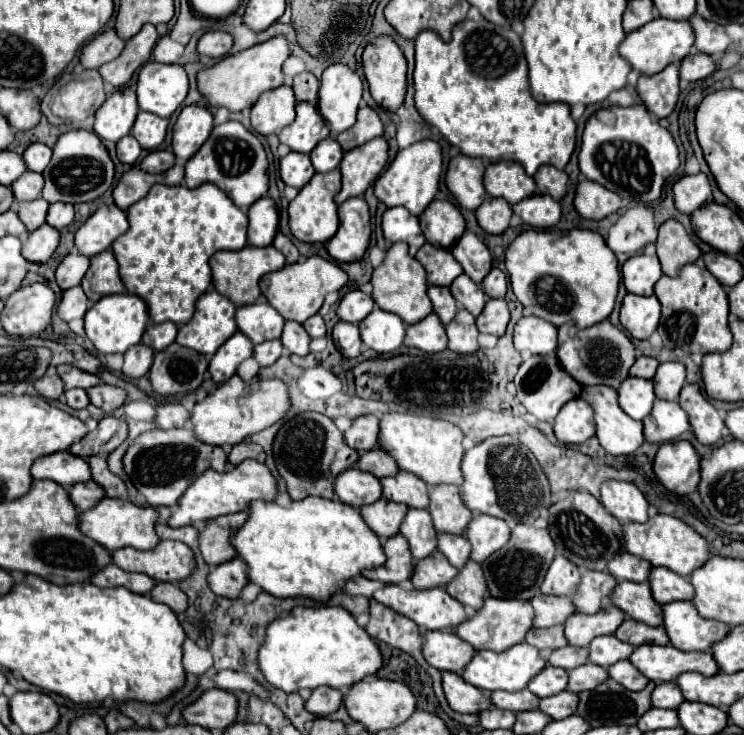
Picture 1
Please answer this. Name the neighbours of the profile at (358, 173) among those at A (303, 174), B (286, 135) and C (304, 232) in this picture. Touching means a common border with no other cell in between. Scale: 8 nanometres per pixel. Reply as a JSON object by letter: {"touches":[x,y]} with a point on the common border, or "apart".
{"A":"apart","B":"apart","C":{"touches":[340,187]}}

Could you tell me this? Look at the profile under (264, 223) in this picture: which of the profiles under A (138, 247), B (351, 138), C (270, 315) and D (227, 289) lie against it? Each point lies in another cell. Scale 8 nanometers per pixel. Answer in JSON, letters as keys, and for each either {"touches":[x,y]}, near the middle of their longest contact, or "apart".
{"A":{"touches":[247,228]},"B":"apart","C":"apart","D":{"touches":[259,246]}}

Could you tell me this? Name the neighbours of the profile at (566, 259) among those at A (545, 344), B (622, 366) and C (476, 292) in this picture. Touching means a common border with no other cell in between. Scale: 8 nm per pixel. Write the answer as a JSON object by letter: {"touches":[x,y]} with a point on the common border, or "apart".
{"A":{"touches":[543,319]},"B":{"touches":[590,325]},"C":"apart"}

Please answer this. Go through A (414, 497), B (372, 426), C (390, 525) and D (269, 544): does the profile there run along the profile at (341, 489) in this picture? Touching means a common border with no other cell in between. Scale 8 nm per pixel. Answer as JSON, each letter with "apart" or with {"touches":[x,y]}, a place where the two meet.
{"A":{"touches":[380,487]},"B":"apart","C":{"touches":[370,502]},"D":{"touches":[346,503]}}

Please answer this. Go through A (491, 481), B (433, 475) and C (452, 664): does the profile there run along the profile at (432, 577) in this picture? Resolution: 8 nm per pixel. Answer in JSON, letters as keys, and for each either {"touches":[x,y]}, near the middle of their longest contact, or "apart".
{"A":"apart","B":"apart","C":"apart"}

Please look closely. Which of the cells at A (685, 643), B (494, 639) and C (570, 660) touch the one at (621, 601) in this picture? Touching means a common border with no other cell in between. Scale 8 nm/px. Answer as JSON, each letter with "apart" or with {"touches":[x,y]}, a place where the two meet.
{"A":{"touches":[661,614]},"B":"apart","C":"apart"}

